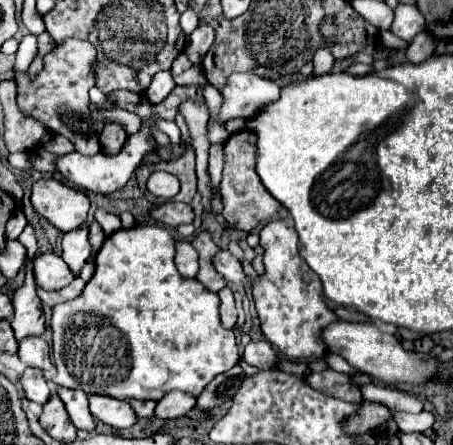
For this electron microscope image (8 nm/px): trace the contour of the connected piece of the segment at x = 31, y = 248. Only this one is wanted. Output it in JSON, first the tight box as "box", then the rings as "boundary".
{"box":[18,224,38,260],"boundary":[[[30,224],[26,225],[25,229],[20,234],[18,240],[27,249],[28,260],[33,260],[36,256],[38,246],[37,246],[37,241],[36,241],[34,229]]]}

